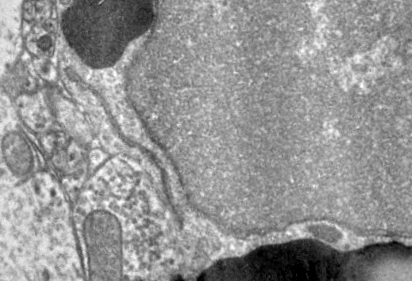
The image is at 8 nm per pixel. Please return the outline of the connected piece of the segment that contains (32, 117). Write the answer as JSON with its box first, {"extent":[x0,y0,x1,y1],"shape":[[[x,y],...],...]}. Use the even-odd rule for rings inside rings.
{"extent":[14,85,63,134],"shape":[[[42,85],[36,92],[23,92],[14,98],[15,106],[24,123],[37,134],[63,130],[56,123],[48,97],[50,85]]]}

